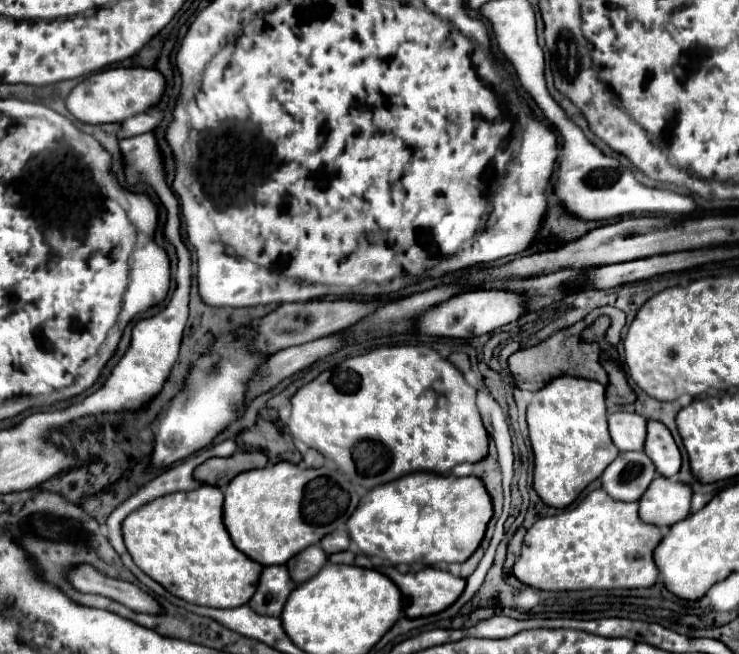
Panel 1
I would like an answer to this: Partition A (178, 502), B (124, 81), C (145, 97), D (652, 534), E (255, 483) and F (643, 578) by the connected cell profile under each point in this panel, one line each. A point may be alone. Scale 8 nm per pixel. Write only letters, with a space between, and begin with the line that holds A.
A
B C
D F
E

